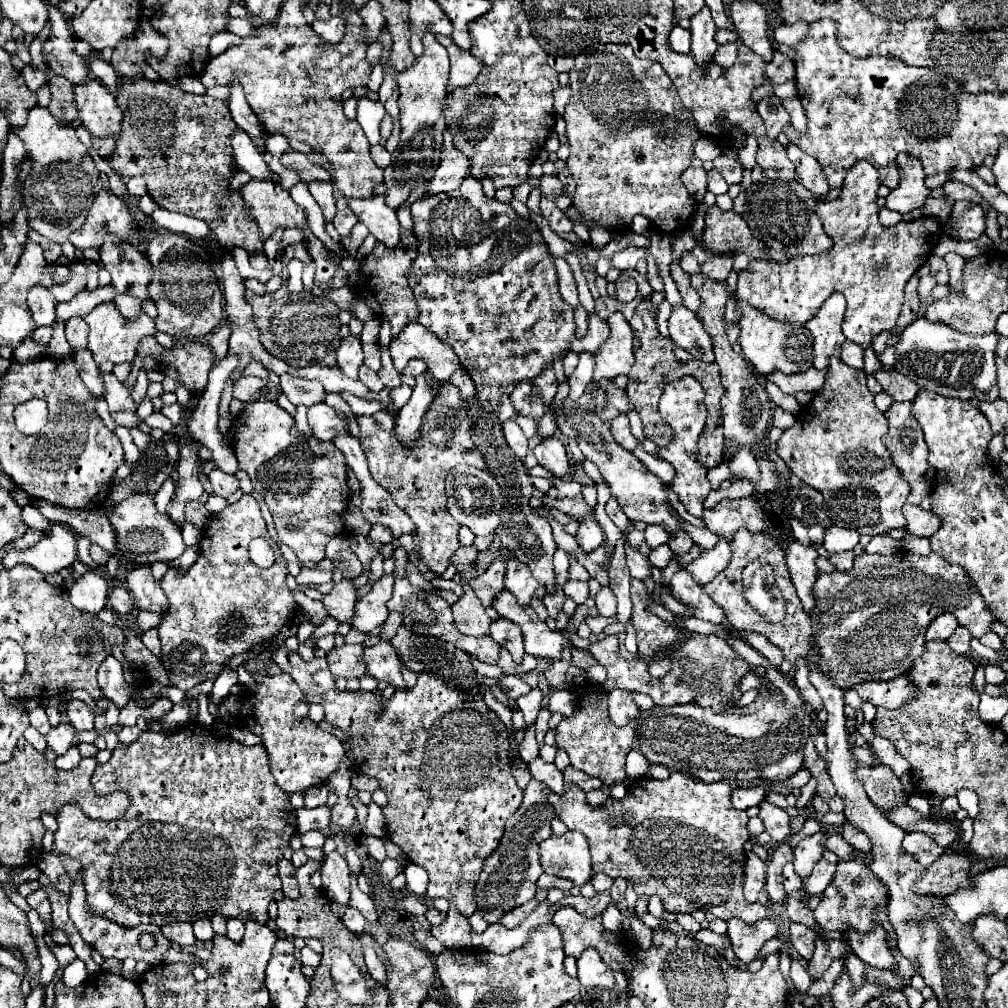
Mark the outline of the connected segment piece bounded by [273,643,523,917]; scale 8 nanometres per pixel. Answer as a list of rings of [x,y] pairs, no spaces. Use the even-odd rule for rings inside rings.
[[[283,643],[273,651],[273,661],[289,673],[297,685],[305,691],[307,701],[321,703],[325,707],[325,719],[341,727],[349,739],[343,741],[345,751],[355,761],[355,769],[363,775],[375,775],[381,789],[389,797],[389,805],[383,809],[389,839],[397,843],[405,857],[421,865],[429,873],[427,897],[445,897],[455,901],[457,909],[469,917],[475,913],[475,885],[487,857],[497,849],[505,821],[519,809],[523,791],[517,787],[509,767],[509,733],[507,725],[491,711],[483,701],[483,689],[479,699],[471,699],[453,681],[441,681],[431,673],[421,673],[417,685],[407,691],[395,691],[391,699],[375,697],[365,691],[339,693],[329,673],[327,659],[303,661],[297,653],[291,653]]]

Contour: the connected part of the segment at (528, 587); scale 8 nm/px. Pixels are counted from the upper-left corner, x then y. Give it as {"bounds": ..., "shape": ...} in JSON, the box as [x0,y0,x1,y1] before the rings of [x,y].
{"bounds":[505,559,547,605],"shape":[[[507,559],[507,573],[505,573],[505,589],[511,591],[521,605],[529,605],[531,597],[535,595],[543,599],[547,593],[544,585],[539,585],[531,575],[531,569],[517,559]]]}

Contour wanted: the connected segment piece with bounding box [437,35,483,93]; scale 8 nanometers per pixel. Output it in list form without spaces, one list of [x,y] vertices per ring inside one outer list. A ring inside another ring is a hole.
[[[439,35],[437,41],[447,49],[449,53],[449,59],[451,59],[451,73],[449,73],[449,81],[447,81],[447,91],[451,93],[453,89],[457,87],[465,87],[469,85],[471,81],[475,81],[475,77],[479,75],[481,71],[481,61],[477,61],[469,51],[463,51],[459,49],[451,37],[445,37],[445,35]]]

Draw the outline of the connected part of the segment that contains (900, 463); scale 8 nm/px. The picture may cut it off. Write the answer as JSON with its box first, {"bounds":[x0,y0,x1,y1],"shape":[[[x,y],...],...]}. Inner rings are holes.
{"bounds":[883,401,933,505],"shape":[[[911,401],[907,403],[893,403],[887,411],[885,417],[889,421],[889,431],[883,437],[883,445],[887,445],[887,449],[891,451],[891,461],[893,465],[903,473],[903,479],[911,485],[911,493],[907,497],[907,503],[913,505],[921,505],[921,501],[932,492],[933,483],[926,478],[926,471],[929,469],[929,461],[927,461],[927,445],[921,433],[921,427],[915,427],[917,421],[911,415]]]}

